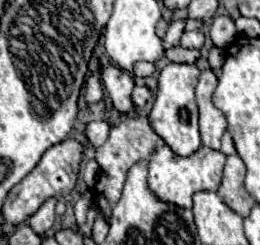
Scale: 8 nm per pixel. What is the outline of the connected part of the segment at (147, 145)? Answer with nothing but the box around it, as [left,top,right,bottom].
[94,116,226,222]

